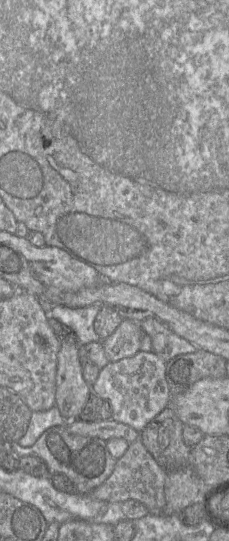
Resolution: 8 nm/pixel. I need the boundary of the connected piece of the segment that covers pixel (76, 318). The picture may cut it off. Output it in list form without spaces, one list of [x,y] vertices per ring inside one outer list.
[[[92,304],[86,307],[69,308],[55,306],[48,316],[71,328],[78,342],[78,347],[90,342],[100,341],[94,329],[95,318],[103,304]]]

